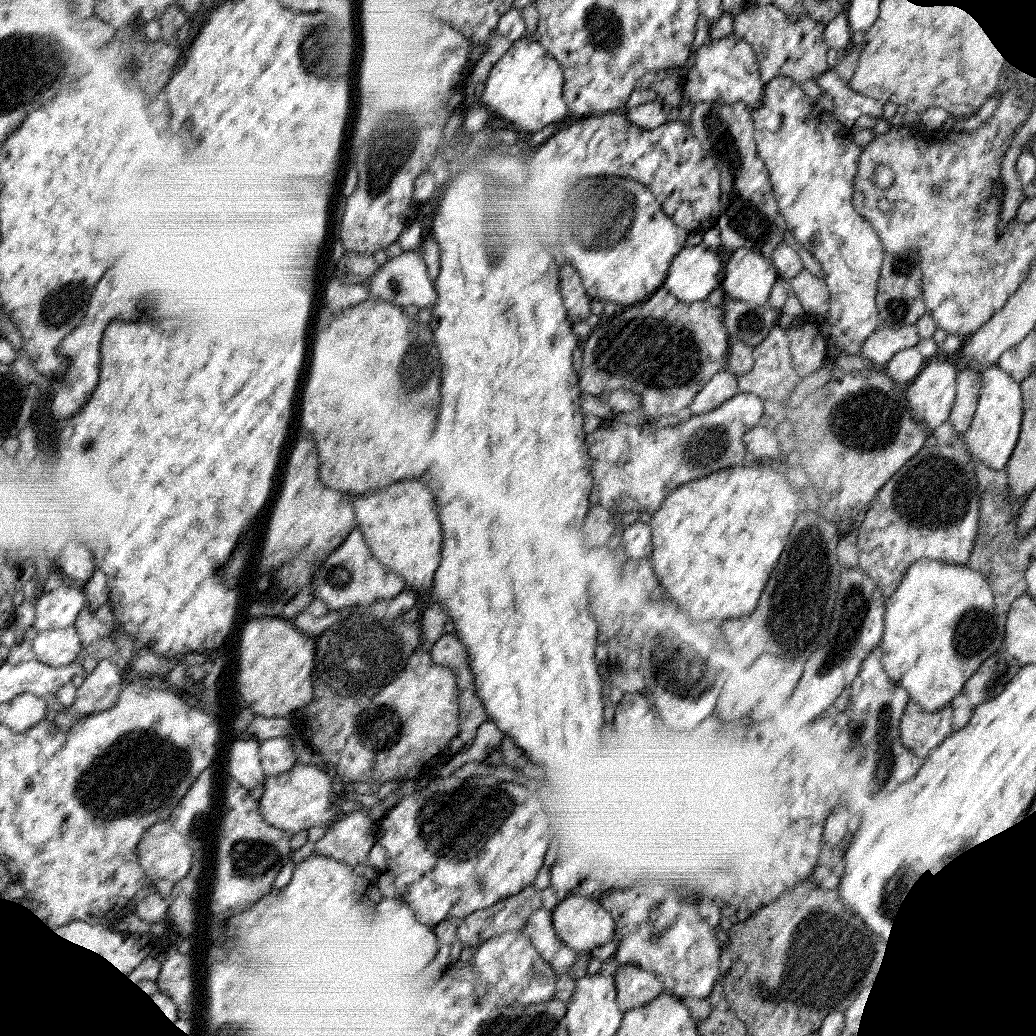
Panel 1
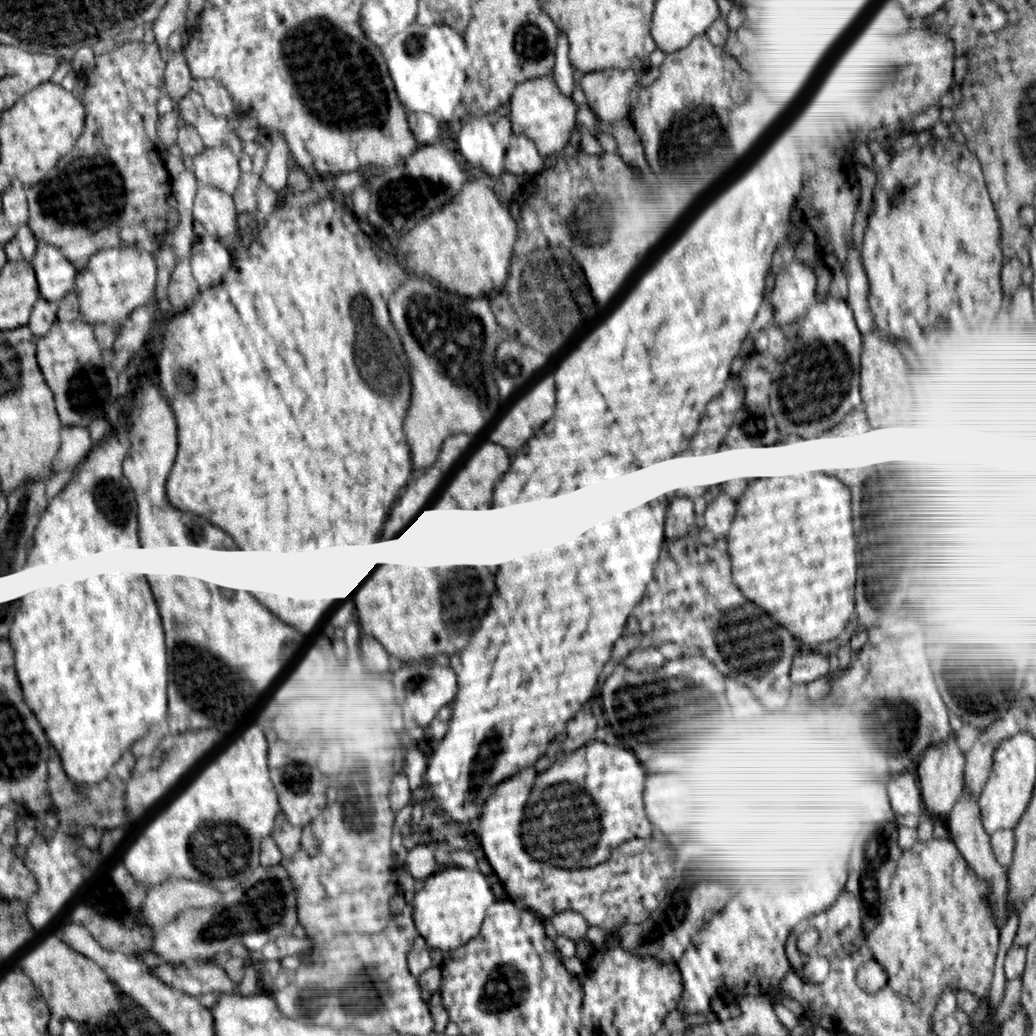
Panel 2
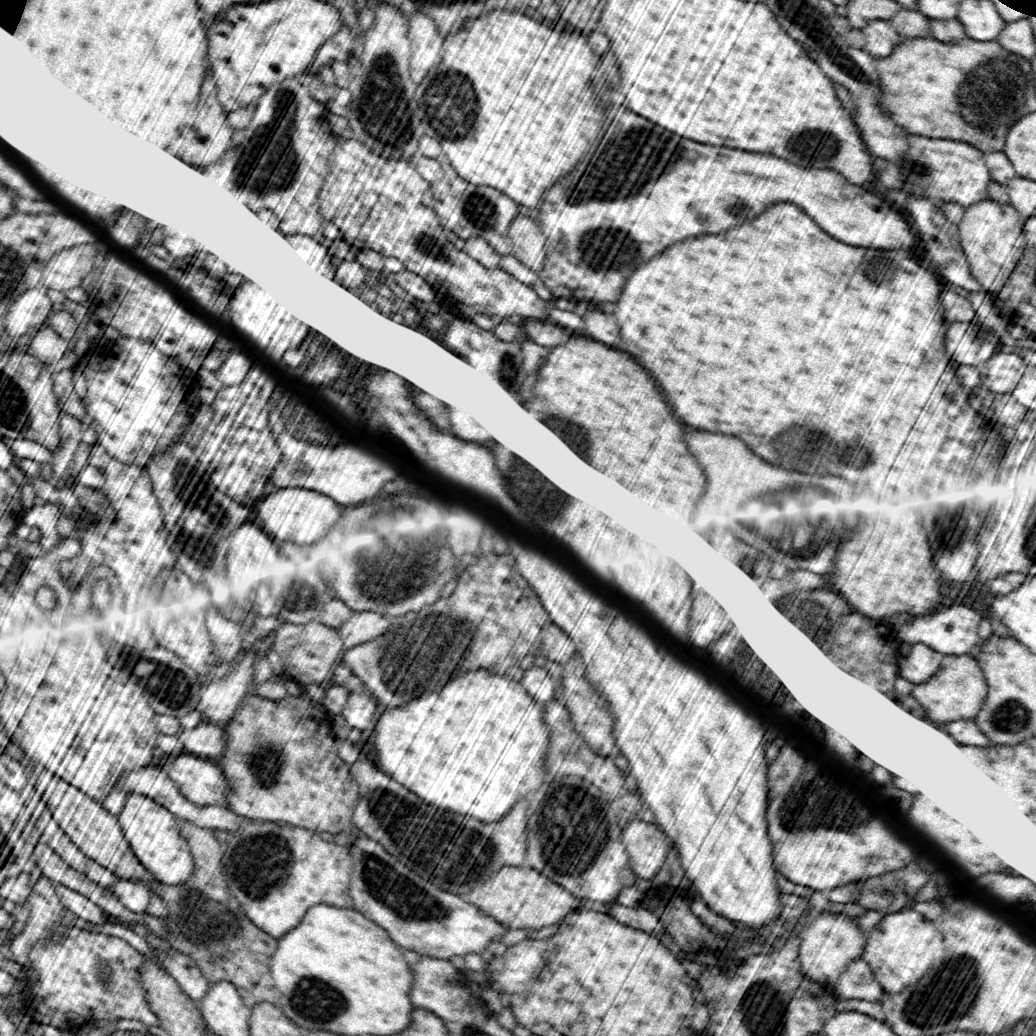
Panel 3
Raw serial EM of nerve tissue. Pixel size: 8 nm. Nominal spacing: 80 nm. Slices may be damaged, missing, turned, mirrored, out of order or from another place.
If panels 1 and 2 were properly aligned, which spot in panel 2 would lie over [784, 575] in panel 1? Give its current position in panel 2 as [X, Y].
[867, 540]

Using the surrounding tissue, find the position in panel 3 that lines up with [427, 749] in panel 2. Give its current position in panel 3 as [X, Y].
[447, 342]

